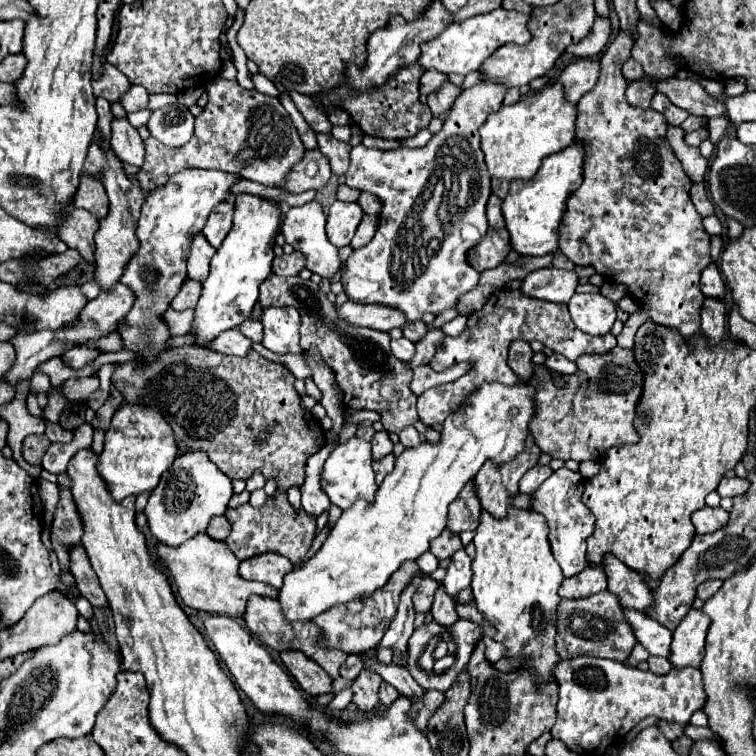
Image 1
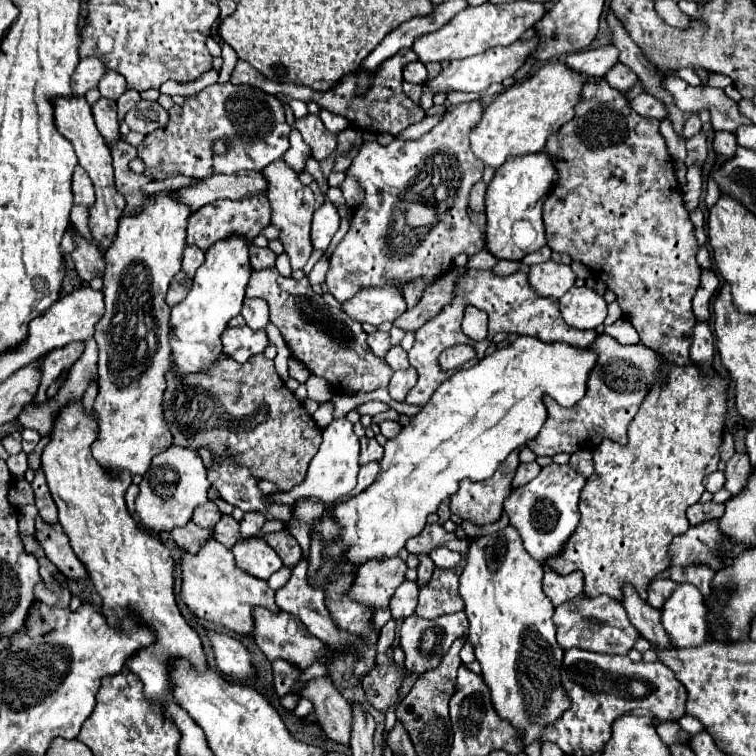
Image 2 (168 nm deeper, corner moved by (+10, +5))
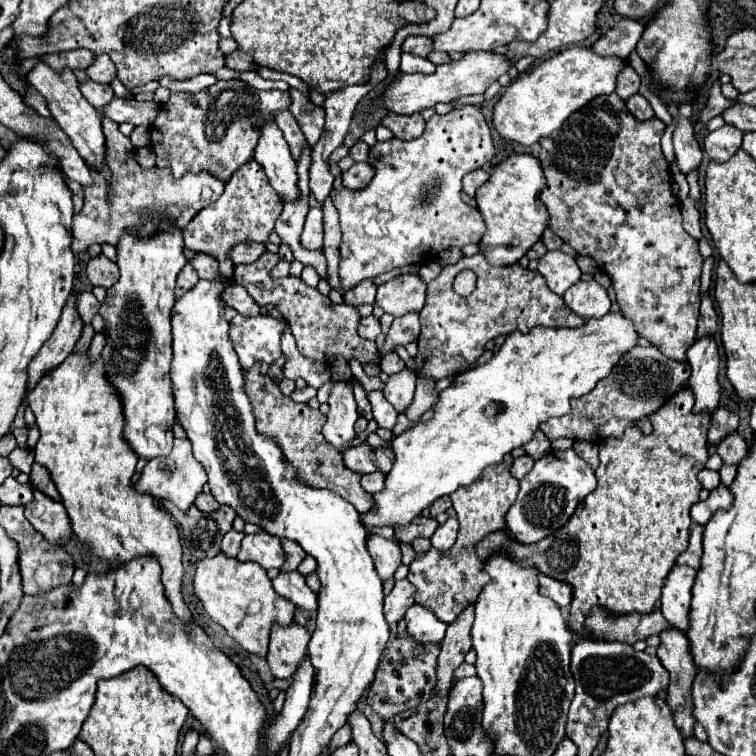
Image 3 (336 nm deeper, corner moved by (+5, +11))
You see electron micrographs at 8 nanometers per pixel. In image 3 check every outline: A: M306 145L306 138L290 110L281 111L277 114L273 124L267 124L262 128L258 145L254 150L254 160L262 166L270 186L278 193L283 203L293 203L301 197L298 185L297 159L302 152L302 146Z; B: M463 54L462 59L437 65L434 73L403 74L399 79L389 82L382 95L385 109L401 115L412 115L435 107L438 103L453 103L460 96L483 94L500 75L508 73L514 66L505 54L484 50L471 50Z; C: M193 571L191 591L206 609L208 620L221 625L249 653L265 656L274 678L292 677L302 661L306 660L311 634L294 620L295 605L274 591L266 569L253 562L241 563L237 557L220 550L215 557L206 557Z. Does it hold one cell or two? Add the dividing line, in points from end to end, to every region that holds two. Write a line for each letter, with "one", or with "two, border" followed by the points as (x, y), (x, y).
A: two, border (275, 121), (289, 147), (289, 151), (296, 159)
B: one
C: two, border (293, 619), (290, 624), (283, 625), (276, 622), (271, 627), (265, 656)

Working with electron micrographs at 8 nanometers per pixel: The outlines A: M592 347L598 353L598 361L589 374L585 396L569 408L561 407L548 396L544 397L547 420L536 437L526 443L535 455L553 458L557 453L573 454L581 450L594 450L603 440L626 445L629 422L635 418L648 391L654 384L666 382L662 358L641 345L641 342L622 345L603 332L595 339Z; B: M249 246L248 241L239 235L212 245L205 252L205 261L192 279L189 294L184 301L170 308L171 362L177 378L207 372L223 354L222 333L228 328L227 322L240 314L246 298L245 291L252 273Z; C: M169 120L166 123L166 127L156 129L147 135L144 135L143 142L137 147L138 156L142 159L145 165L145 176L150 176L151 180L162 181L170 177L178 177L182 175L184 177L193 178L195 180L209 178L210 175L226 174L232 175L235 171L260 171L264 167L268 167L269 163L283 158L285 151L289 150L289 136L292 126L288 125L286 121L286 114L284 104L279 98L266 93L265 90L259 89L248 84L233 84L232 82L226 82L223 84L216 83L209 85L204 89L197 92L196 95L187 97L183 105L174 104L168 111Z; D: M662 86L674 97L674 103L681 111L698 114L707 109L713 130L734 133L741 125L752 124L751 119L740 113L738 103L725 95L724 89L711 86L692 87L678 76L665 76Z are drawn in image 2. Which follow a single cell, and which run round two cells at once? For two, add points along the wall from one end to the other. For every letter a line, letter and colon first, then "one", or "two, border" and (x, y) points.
A: one
B: one
C: one
D: one

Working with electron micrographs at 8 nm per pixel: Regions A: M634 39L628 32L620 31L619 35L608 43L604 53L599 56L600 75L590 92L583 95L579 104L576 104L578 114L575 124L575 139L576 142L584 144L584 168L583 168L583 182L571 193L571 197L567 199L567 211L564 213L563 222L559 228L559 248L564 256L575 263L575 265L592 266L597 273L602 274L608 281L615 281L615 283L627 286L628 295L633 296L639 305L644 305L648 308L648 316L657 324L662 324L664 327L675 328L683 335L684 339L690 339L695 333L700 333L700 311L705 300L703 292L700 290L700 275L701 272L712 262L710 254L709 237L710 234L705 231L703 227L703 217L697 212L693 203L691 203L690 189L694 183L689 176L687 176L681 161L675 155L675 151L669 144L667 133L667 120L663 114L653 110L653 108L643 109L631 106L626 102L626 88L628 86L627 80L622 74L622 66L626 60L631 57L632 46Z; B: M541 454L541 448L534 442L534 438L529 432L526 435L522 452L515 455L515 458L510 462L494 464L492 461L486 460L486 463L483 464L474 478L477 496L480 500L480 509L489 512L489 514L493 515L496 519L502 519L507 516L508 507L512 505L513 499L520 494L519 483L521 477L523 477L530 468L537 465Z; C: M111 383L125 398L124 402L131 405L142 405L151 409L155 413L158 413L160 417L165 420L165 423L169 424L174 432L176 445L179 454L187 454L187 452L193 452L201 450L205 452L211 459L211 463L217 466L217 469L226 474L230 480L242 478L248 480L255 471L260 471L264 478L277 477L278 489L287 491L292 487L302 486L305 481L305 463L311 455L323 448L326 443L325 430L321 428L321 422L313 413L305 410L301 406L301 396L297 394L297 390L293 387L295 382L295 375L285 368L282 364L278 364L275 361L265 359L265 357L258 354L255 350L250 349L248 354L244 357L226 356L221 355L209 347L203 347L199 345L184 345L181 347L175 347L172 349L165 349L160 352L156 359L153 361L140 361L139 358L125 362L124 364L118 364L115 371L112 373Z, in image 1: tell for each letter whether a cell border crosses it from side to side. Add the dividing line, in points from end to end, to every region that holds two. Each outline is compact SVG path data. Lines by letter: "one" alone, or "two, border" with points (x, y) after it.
A: one
B: one
C: one

